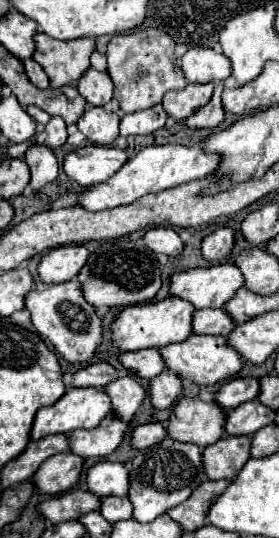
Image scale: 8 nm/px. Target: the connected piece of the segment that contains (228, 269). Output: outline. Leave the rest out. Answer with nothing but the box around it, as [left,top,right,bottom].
[171,263,243,309]

